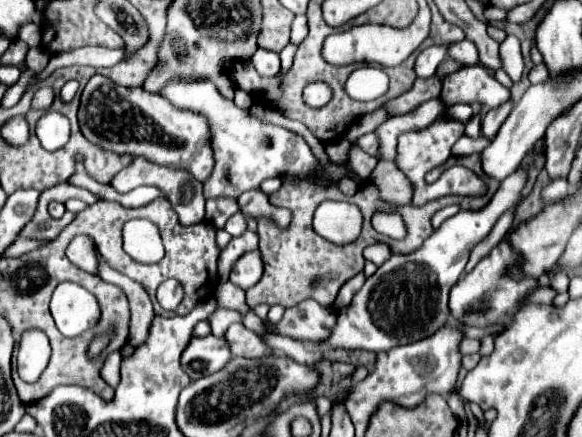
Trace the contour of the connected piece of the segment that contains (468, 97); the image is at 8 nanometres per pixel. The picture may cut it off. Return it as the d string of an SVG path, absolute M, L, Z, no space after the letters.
M482 65L462 67L450 75L442 77L442 101L446 105L470 103L476 107L498 107L510 97L510 91L492 77Z

